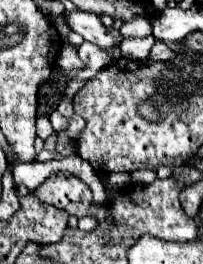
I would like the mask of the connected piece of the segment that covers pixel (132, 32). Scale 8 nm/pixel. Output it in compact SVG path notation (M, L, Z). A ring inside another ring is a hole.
M136 18L136 22L128 22L122 26L124 38L146 38L152 34L152 24L148 18Z

